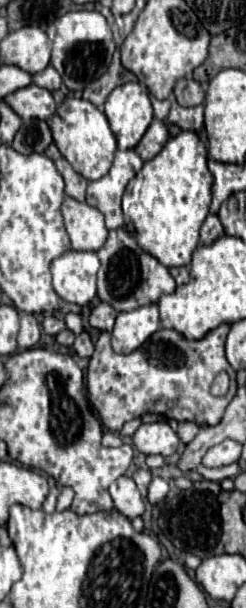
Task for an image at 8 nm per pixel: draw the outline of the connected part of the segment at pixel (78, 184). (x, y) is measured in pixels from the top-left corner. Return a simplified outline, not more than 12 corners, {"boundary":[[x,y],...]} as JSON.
{"boundary":[[66,158],[56,168],[66,182],[66,196],[84,200],[88,180],[74,172]]}

